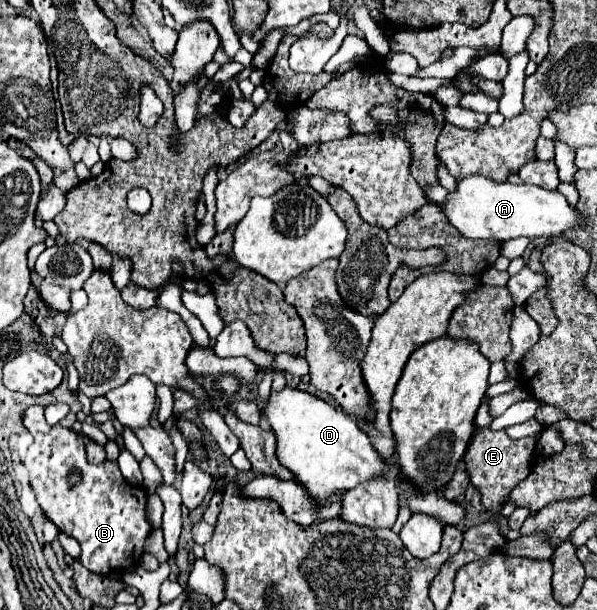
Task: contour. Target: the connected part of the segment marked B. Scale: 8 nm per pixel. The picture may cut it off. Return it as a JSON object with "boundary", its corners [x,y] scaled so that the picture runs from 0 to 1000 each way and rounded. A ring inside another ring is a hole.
{"boundary":[[[54,664],[40,677],[40,700],[57,713],[57,726],[40,749],[40,762],[50,772],[50,795],[70,838],[97,861],[101,870],[124,880],[137,893],[137,926],[164,943],[184,936],[214,936],[228,930],[241,907],[241,890],[255,870],[245,851],[245,805],[218,795],[194,756],[174,756],[154,762],[144,752],[137,720],[104,697],[84,700],[74,684],[70,664]],[[121,769],[137,772],[137,792],[121,798],[111,779]]]}

